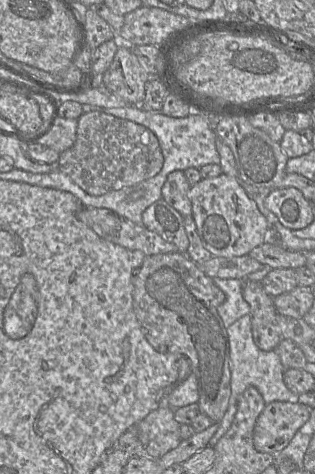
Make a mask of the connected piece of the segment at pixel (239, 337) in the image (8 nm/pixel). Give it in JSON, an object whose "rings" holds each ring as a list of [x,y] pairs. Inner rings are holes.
{"rings":[[[250,314],[242,316],[227,327],[227,334],[230,347],[231,396],[228,409],[209,441],[208,445],[213,447],[230,428],[237,411],[239,397],[248,387],[255,387],[266,404],[273,401],[298,401],[298,397],[289,390],[284,382],[285,368],[276,349],[264,351],[256,345],[252,334]]]}

